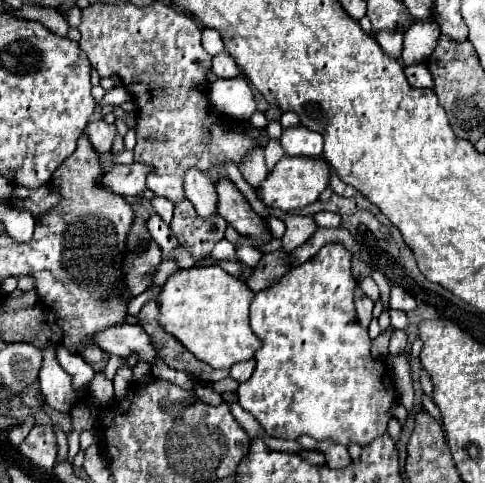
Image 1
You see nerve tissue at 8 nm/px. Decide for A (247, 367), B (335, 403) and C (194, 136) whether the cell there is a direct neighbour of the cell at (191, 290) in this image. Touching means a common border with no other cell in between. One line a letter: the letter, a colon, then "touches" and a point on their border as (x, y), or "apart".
A: touches (241, 361)
B: touches (251, 326)
C: apart

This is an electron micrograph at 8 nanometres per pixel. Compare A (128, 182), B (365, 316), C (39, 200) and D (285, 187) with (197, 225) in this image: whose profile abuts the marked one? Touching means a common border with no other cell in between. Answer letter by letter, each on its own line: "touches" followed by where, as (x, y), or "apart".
A: apart
B: apart
C: apart
D: apart

